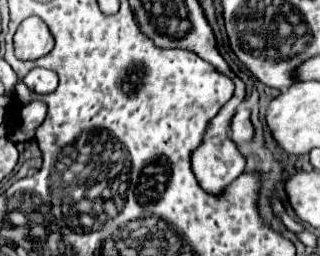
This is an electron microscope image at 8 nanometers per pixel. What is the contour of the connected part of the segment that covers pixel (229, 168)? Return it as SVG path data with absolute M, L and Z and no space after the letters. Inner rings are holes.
M232 71L232 79L236 79L236 91L234 91L234 97L220 109L218 117L214 117L214 121L210 123L210 131L206 131L206 137L204 137L204 143L200 145L198 151L194 151L194 159L192 159L192 169L194 169L194 175L200 183L200 187L208 193L220 193L222 187L230 185L246 167L246 157L238 151L236 143L228 137L230 133L230 121L236 113L236 107L246 99L246 83Z

